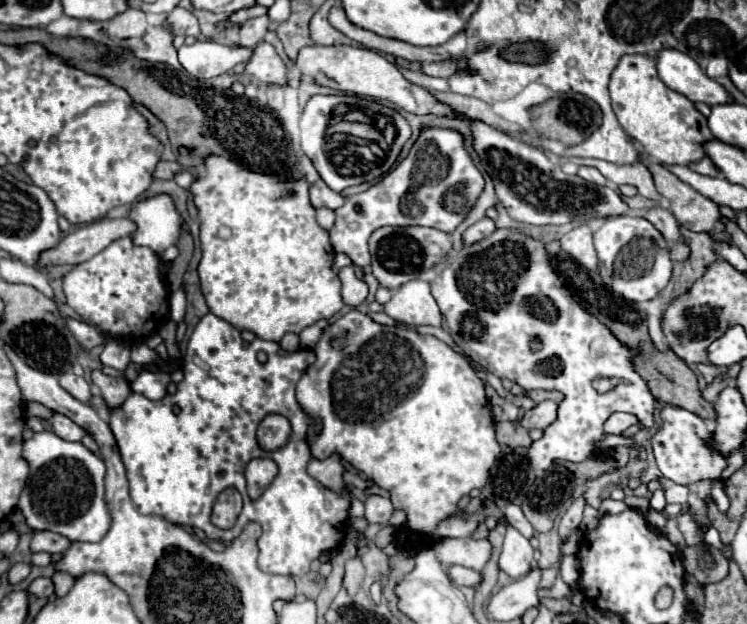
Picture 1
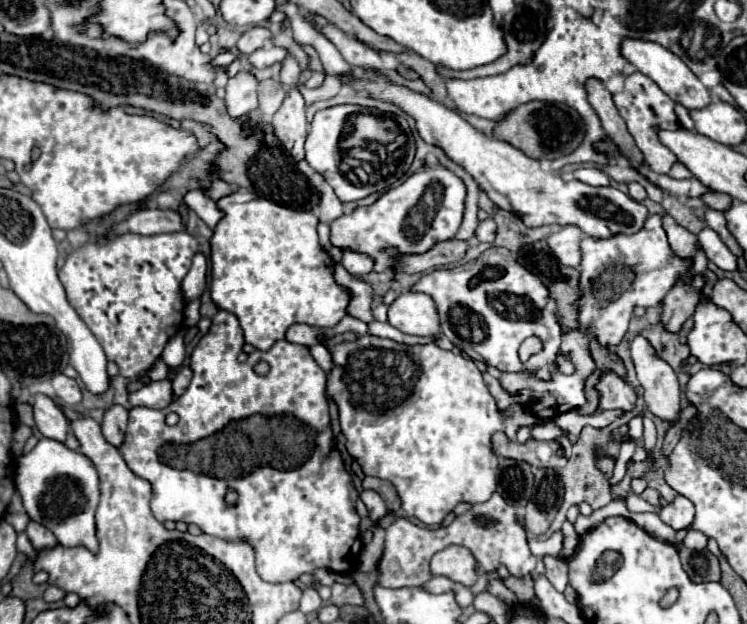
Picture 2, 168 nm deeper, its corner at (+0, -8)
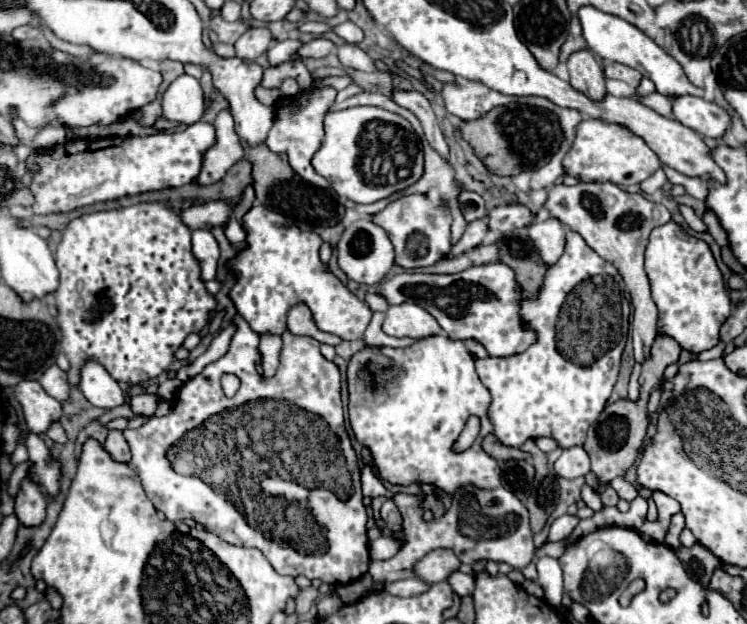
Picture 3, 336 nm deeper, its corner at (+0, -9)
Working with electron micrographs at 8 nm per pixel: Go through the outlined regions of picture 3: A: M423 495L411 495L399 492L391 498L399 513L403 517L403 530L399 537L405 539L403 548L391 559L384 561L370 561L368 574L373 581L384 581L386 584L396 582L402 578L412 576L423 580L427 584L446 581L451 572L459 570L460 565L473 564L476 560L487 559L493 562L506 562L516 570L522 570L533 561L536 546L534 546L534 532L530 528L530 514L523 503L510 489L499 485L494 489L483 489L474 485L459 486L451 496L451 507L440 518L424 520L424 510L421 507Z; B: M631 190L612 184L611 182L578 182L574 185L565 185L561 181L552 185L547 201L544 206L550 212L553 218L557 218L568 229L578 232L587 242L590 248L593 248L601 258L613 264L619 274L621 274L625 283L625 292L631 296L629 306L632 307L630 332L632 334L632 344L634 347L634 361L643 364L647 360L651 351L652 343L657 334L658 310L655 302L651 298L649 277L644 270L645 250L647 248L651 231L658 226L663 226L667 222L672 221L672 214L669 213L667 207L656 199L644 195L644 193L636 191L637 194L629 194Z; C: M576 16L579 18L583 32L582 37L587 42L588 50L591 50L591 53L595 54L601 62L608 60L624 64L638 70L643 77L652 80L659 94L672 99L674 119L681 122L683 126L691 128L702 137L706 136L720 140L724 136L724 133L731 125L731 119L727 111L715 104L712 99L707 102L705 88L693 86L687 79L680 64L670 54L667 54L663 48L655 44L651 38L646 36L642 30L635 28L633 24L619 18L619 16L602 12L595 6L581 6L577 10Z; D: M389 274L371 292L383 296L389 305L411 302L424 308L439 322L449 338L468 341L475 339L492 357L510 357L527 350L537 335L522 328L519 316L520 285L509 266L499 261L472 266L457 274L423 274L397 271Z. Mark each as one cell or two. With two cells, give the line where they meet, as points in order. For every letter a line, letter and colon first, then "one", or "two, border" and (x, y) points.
A: two, border (462, 562), (450, 549), (435, 548), (428, 551), (414, 565), (413, 575)
B: one
C: two, border (704, 97), (684, 93), (672, 99)
D: one

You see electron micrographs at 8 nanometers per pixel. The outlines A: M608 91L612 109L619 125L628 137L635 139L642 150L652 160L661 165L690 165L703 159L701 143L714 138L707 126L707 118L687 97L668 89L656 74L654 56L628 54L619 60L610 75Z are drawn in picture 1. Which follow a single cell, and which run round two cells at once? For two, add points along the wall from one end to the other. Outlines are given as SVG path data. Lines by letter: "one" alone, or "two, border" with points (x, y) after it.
A: one

